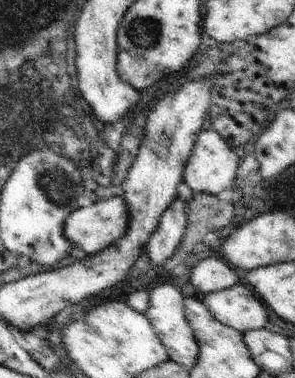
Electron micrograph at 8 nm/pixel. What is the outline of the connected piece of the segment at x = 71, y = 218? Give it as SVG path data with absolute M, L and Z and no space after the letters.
M124 196L110 197L108 199L98 199L89 204L83 203L79 205L67 218L64 223L64 237L70 241L70 245L74 249L84 249L88 256L110 247L116 239L124 237L128 231L128 223L130 223L130 215L128 215L128 207Z

